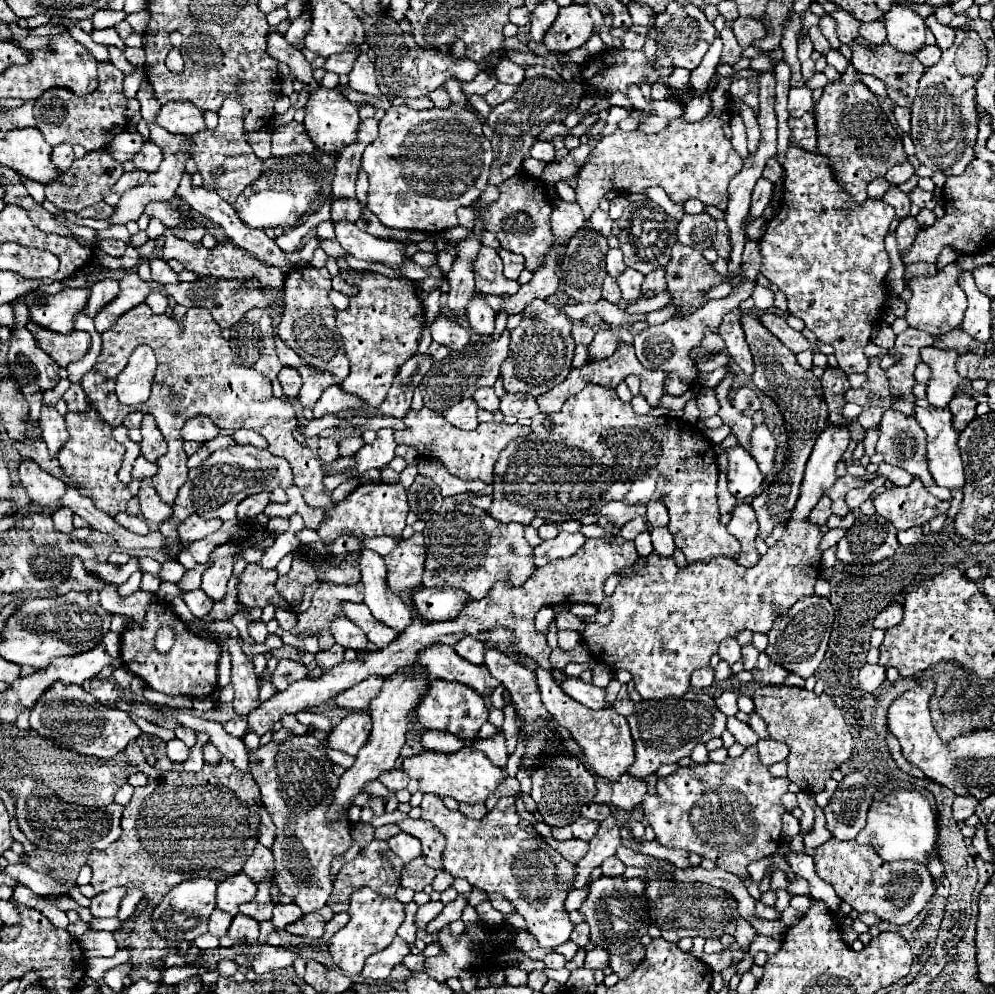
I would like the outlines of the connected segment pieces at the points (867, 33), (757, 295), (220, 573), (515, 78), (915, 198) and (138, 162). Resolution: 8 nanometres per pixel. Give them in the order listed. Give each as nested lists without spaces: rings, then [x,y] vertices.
[[[883,20],[863,22],[863,24],[861,24],[861,36],[863,36],[867,42],[871,42],[871,44],[883,44],[883,42],[887,42],[887,34],[885,34]]]
[[[757,286],[753,290],[753,300],[755,300],[755,308],[759,312],[765,312],[765,310],[773,308],[773,290],[763,288],[763,286]]]
[[[237,554],[227,556],[227,558],[219,558],[217,562],[213,562],[213,566],[211,566],[209,570],[205,570],[205,572],[203,572],[201,590],[203,590],[209,598],[213,598],[213,600],[221,600],[221,598],[223,598],[223,594],[227,592],[227,580],[231,578],[231,568],[233,568],[233,558],[235,558],[235,556],[237,556]]]
[[[503,58],[503,60],[495,66],[495,74],[497,74],[499,82],[515,84],[515,86],[517,86],[519,82],[523,82],[523,76],[525,76],[523,68],[521,68],[519,64],[515,64],[515,62],[511,62],[511,60],[507,60],[507,58]]]
[[[917,186],[917,188],[915,188],[915,190],[911,190],[907,196],[909,196],[909,200],[911,200],[913,204],[917,204],[919,208],[934,210],[936,206],[936,200],[931,193],[932,192],[925,192],[925,190],[921,190],[921,188]]]
[[[145,140],[145,142],[143,142],[143,148],[139,150],[139,154],[135,154],[133,164],[135,164],[135,168],[139,168],[139,170],[155,172],[155,170],[159,168],[161,160],[163,160],[163,154],[161,154],[159,146],[153,144],[151,140]]]

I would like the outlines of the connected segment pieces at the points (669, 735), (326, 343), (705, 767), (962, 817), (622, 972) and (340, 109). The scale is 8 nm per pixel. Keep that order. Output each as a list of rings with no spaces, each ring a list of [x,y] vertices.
[[[687,690],[679,698],[637,702],[635,714],[627,720],[635,738],[635,766],[631,766],[629,774],[637,778],[653,774],[661,764],[679,762],[683,756],[689,756],[697,744],[721,738],[727,728],[727,716],[717,708],[715,700],[705,690]]]
[[[327,268],[291,270],[291,274],[285,276],[285,284],[283,284],[285,306],[283,306],[283,318],[279,322],[279,336],[309,366],[333,372],[337,376],[337,384],[339,384],[349,374],[349,360],[345,356],[343,342],[339,342],[339,334],[335,334],[335,318],[333,318],[335,308],[327,298],[329,290],[331,290],[331,276],[329,276]]]
[[[747,748],[739,758],[727,758],[721,764],[707,762],[699,766],[679,768],[677,772],[657,780],[657,792],[645,794],[641,806],[649,826],[655,832],[655,840],[669,848],[683,848],[687,852],[695,852],[701,858],[713,860],[717,868],[731,872],[735,876],[749,878],[747,866],[755,860],[761,860],[773,854],[781,844],[781,816],[785,812],[781,804],[781,796],[787,792],[789,780],[775,778],[769,774],[767,766],[763,766],[757,758],[757,748]]]
[[[967,794],[967,796],[955,796],[953,802],[953,818],[957,822],[965,822],[969,816],[975,814],[975,806],[979,804],[979,800],[975,800],[975,796]]]
[[[639,942],[627,954],[609,954],[609,966],[619,978],[627,978],[627,974],[631,974],[631,970],[635,970],[635,966],[643,960],[643,954],[645,954],[645,946]]]
[[[319,88],[315,90],[315,94],[311,94],[307,106],[305,106],[305,128],[311,134],[315,146],[323,152],[339,152],[345,146],[353,144],[357,140],[357,132],[361,126],[361,118],[359,118],[359,108],[357,104],[349,102],[337,88],[327,90],[327,88]]]

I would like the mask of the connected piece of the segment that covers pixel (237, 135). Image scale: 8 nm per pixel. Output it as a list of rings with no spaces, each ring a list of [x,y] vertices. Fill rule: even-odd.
[[[235,86],[237,90],[231,90],[221,106],[221,110],[217,112],[219,114],[219,124],[215,130],[203,130],[199,134],[193,136],[193,142],[195,146],[191,148],[191,154],[193,154],[193,160],[197,162],[197,168],[199,168],[199,174],[203,176],[203,184],[207,188],[215,188],[217,194],[229,202],[229,204],[235,204],[237,196],[245,190],[245,186],[249,186],[255,178],[259,178],[259,174],[263,172],[263,160],[258,158],[251,150],[251,144],[247,142],[245,138],[245,130],[243,130],[243,100],[241,100],[241,92],[239,88],[241,86]],[[217,166],[223,166],[225,168],[225,174],[219,176],[219,178],[211,178],[211,172],[213,168]]]

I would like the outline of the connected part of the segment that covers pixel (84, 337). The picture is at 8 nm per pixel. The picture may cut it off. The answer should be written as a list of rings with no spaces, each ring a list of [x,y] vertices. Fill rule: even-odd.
[[[29,322],[27,326],[31,326],[31,332],[35,334],[39,348],[47,352],[63,368],[75,360],[81,360],[91,346],[91,336],[87,332],[73,330],[71,334],[55,334],[51,330],[35,326],[33,322]]]

